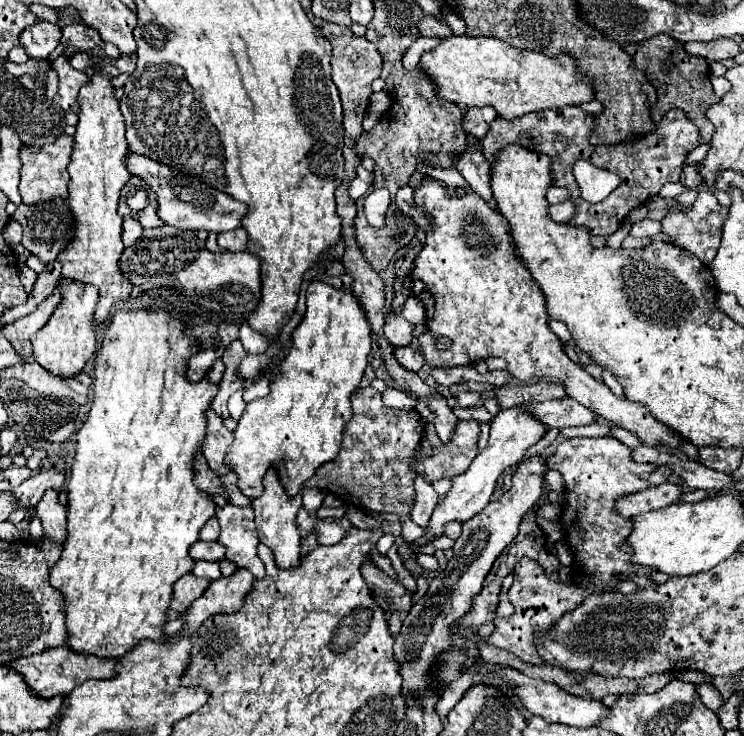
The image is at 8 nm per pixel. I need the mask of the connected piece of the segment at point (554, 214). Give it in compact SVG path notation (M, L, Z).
M562 202L562 204L552 204L550 208L550 218L556 222L568 222L574 214L574 206L570 202Z

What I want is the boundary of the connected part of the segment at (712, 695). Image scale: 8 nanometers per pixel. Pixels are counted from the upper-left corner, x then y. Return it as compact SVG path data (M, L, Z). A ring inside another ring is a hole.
M702 684L702 686L698 686L698 694L700 694L702 702L704 702L710 710L714 710L714 712L718 712L720 706L724 704L722 694L720 694L712 684Z

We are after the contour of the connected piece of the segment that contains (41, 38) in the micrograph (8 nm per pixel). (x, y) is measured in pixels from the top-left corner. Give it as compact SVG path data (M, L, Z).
M38 20L32 28L26 28L20 34L20 44L24 46L30 58L48 58L48 54L58 46L62 28L48 20Z

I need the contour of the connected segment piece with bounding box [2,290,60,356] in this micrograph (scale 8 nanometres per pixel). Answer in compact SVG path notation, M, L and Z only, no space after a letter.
M52 292L32 314L8 324L6 328L2 328L2 334L10 340L10 344L16 348L16 352L20 356L32 356L32 346L30 346L30 338L48 322L50 312L54 312L54 308L60 302L60 292Z

